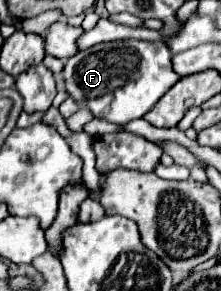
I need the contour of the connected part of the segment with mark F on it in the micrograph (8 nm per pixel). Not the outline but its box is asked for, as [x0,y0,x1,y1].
[62,39,180,125]

